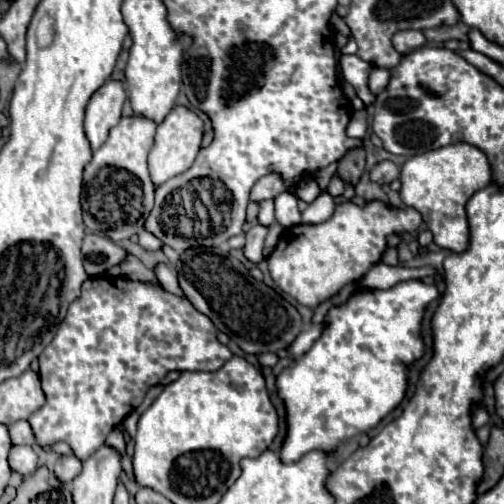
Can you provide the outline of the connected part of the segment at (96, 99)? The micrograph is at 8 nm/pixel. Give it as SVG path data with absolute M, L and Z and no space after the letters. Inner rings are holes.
M106 81L92 95L84 119L84 131L92 151L96 151L108 139L108 131L118 123L118 117L122 117L124 99L126 91L120 81Z

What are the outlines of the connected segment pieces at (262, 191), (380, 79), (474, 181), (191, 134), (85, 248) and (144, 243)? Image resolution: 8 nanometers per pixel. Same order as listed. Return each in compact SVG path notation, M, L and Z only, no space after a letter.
M270 173L270 175L256 181L256 185L250 191L250 201L262 203L266 199L274 199L282 189L284 189L282 177L278 177L276 173Z
M374 67L370 75L370 90L374 93L380 93L388 85L390 72L383 68Z
M452 143L434 151L410 157L400 173L400 197L408 207L414 207L434 235L434 243L462 253L470 245L470 229L466 217L466 201L492 181L492 165L484 151L470 143Z
M174 107L164 117L164 121L158 123L156 141L154 141L154 147L148 155L148 167L150 167L150 175L152 175L154 185L162 185L170 177L190 169L190 165L194 163L194 159L200 151L200 141L202 141L202 121L198 119L198 115L194 115L186 107Z
M86 235L82 243L82 261L86 265L86 273L90 275L104 275L110 267L120 265L126 259L126 251L116 245L114 241L100 237L100 235Z
M145 229L138 233L138 242L143 248L150 251L159 250L162 246L162 242Z

